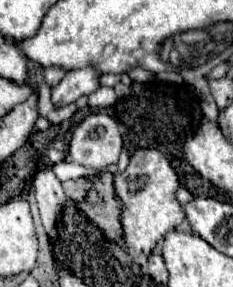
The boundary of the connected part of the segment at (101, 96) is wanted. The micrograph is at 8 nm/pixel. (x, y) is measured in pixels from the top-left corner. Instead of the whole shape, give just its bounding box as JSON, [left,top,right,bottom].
[88,87,116,109]

